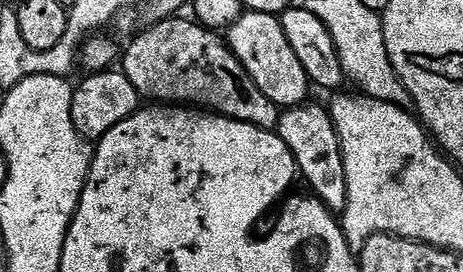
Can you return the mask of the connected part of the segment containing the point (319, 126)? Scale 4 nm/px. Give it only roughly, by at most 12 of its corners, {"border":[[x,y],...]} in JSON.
{"border":[[304,104],[279,115],[310,193],[347,208],[341,144],[330,109]]}

